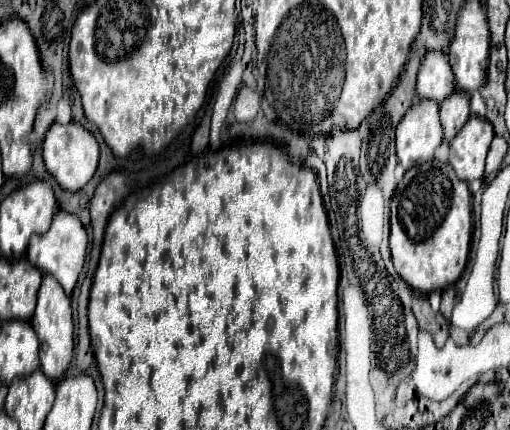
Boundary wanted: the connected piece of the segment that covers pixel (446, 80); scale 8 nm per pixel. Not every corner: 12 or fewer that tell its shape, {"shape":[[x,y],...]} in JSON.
{"shape":[[427,52],[417,96],[441,104],[455,90],[443,52]]}

